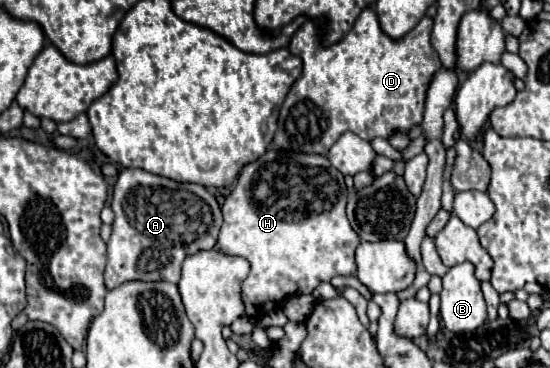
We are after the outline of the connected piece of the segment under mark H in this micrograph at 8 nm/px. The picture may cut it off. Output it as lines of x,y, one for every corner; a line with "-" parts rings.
268,150
256,162
242,168
234,192
224,200
222,214
224,224
220,228
218,250
226,256
240,256
250,262
250,274
242,282
242,302
248,318
262,318
276,310
286,296
312,294
320,282
330,282
338,274
354,274
354,250
360,242
346,218
346,184
344,176
334,170
326,156
318,154
296,154

